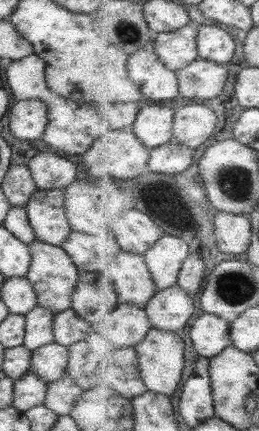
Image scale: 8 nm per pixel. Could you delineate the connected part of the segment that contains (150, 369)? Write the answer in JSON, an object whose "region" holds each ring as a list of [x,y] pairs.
{"region":[[[153,328],[145,341],[136,347],[148,391],[165,395],[177,391],[185,371],[185,343],[179,333],[182,330],[173,332]]]}

